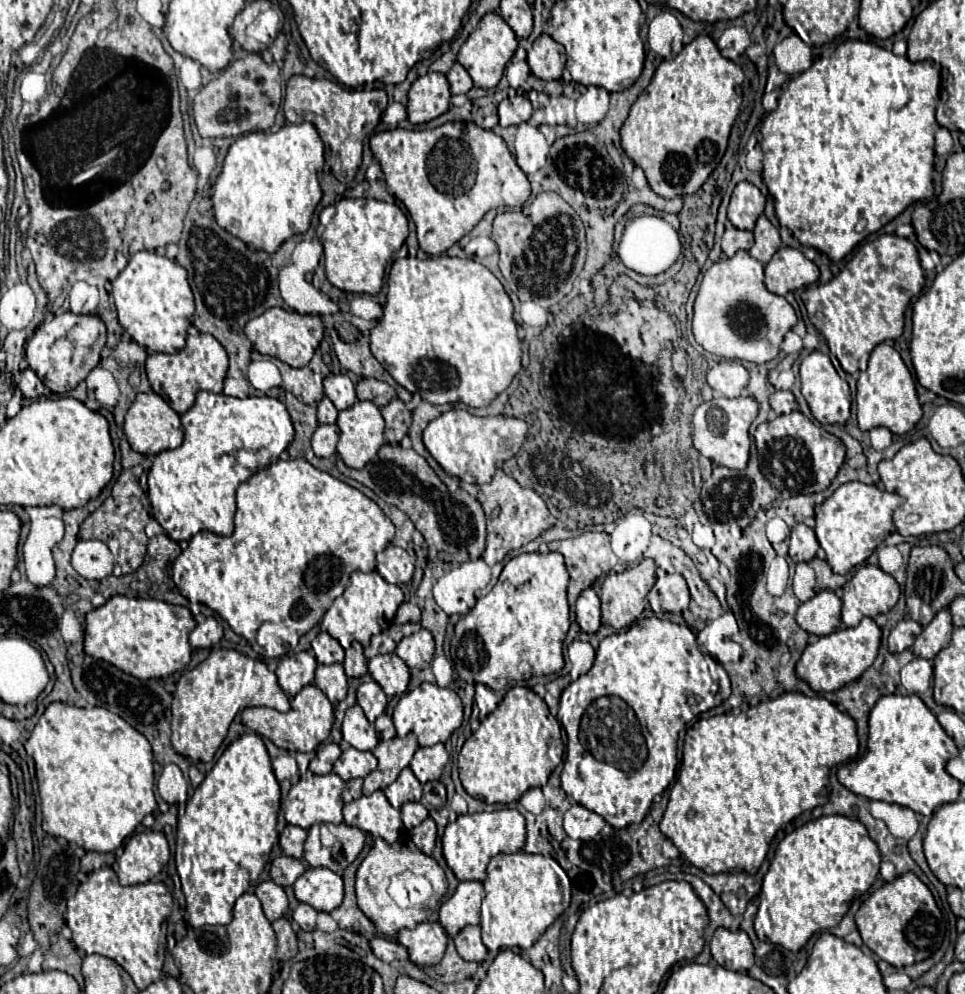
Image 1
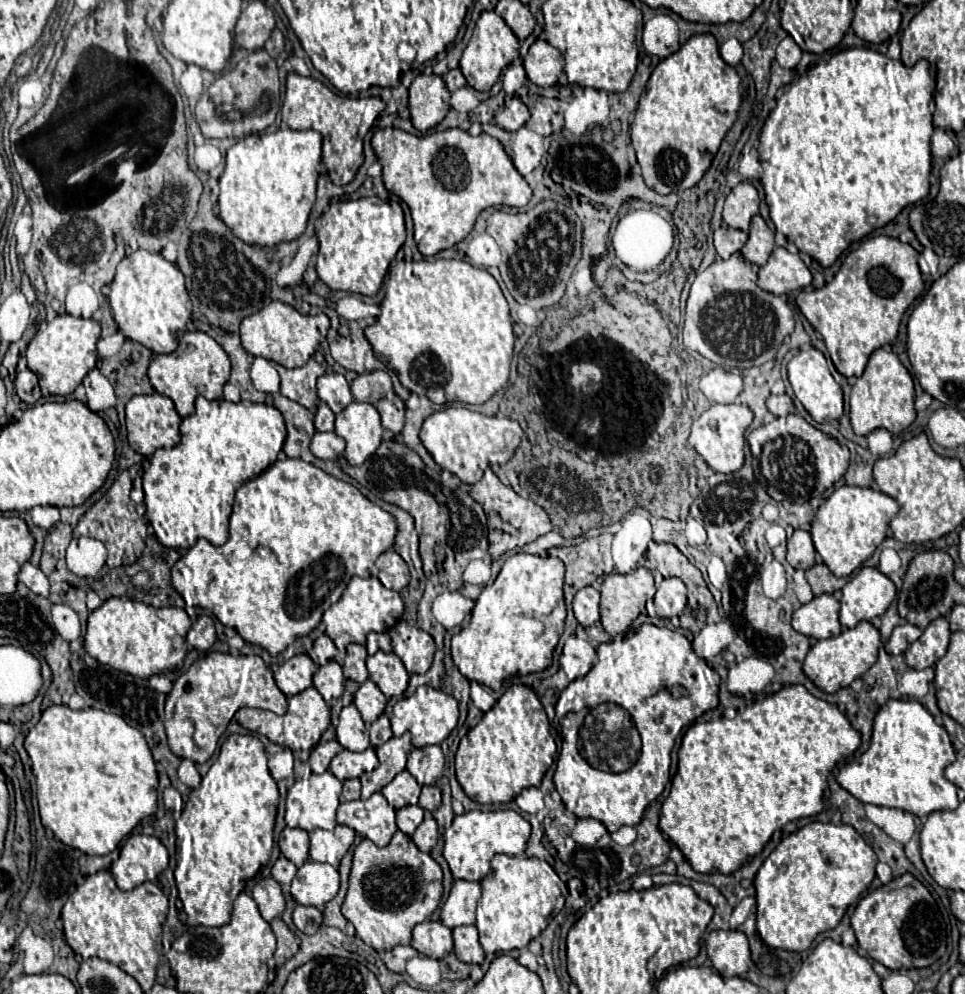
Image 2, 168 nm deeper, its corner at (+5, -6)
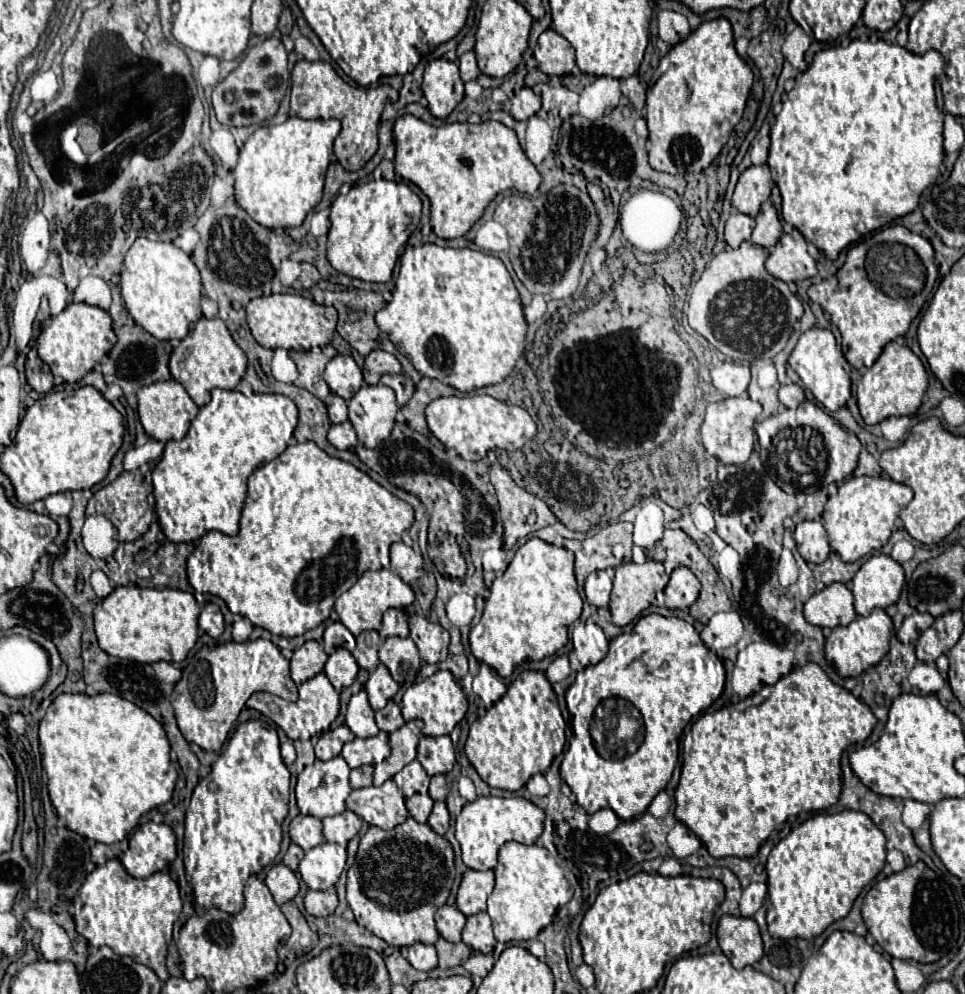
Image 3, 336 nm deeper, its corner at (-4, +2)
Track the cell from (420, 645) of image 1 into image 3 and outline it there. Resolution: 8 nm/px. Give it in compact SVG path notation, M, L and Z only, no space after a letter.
M411 614L409 630L409 638L415 642L421 658L427 664L439 664L447 658L449 632L439 622L427 620L423 614Z

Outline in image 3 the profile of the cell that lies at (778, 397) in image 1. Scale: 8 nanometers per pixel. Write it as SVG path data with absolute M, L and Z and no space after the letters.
M787 384L787 386L781 386L781 388L779 388L779 400L781 400L787 408L797 408L797 406L805 400L805 394L803 394L801 386L797 386L797 384Z

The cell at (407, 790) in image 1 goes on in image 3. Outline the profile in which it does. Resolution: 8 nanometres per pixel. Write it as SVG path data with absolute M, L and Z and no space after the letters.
M413 760L401 772L397 772L393 776L393 782L399 786L399 790L403 792L403 796L409 798L413 794L427 794L429 776L423 770L423 766L417 760Z

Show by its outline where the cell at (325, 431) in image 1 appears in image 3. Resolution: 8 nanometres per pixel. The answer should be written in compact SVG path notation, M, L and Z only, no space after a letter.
M341 422L341 424L333 424L329 430L329 442L339 448L339 450L351 450L357 444L357 434L351 426L351 422Z

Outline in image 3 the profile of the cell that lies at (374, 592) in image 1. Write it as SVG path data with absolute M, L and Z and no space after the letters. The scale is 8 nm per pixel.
M367 570L357 582L355 586L351 586L347 592L343 592L337 600L335 600L335 612L339 614L341 624L353 634L359 636L363 630L379 630L381 628L381 616L389 610L389 608L397 608L397 610L405 610L413 604L415 596L413 590L391 570Z

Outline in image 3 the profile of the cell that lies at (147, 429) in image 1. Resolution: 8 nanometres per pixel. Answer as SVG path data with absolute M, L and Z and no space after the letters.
M167 380L167 382L155 382L151 386L143 386L137 392L137 400L139 400L139 420L143 424L143 430L161 442L169 442L169 440L183 440L191 420L197 416L199 408L195 406L195 402L191 400L191 396L187 394L187 390L175 382L175 380Z

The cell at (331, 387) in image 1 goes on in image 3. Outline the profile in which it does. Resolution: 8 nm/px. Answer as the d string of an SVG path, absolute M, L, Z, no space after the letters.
M337 354L325 368L323 374L327 386L331 392L341 396L343 400L351 400L351 396L363 386L363 374L361 368L355 364L351 356Z

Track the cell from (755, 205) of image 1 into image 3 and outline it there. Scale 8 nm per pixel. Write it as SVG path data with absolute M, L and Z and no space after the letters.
M767 164L751 166L739 176L731 204L741 214L755 216L761 204L771 196L771 188L773 188L773 178L771 178L769 166Z

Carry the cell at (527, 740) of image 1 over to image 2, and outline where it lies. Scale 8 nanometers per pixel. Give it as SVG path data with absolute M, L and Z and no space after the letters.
M524 684L510 686L500 700L488 710L480 724L476 724L462 740L456 752L456 776L468 798L480 804L502 804L514 800L522 790L530 786L540 786L542 776L554 764L556 742L550 734L550 722L542 708L538 694Z

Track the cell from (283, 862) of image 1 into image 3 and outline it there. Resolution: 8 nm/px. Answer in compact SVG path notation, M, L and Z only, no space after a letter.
M291 844L289 850L287 850L285 856L283 856L283 864L295 872L297 866L299 866L299 862L303 860L303 856L305 856L305 852L303 852L297 844Z

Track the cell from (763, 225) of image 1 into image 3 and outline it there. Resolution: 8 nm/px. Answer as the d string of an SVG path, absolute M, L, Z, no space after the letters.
M769 200L763 204L759 214L755 216L755 222L757 222L757 226L753 228L751 242L761 246L761 248L771 250L779 242L783 228L781 228L779 216L777 216L777 210L773 208L773 204Z

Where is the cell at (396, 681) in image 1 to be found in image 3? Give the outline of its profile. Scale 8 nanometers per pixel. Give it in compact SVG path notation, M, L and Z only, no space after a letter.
M387 638L379 648L379 660L387 666L389 674L399 686L409 686L421 668L421 658L411 638Z

